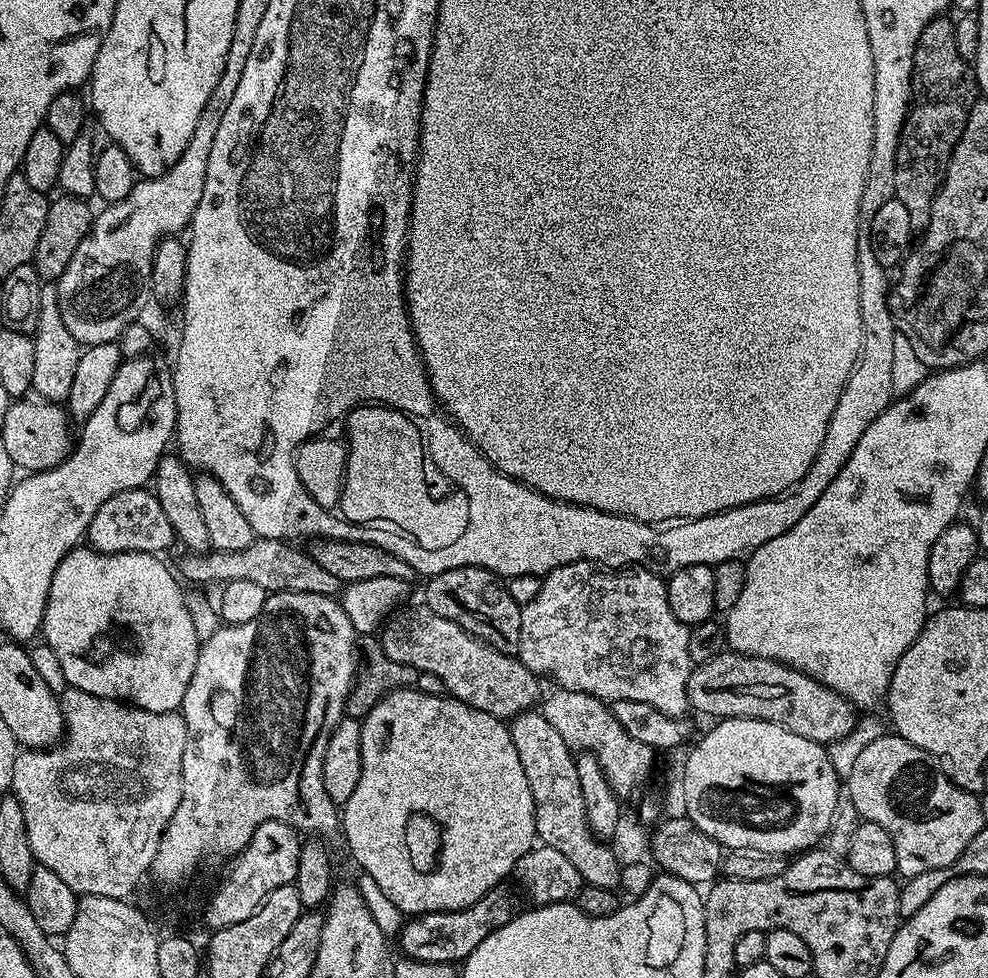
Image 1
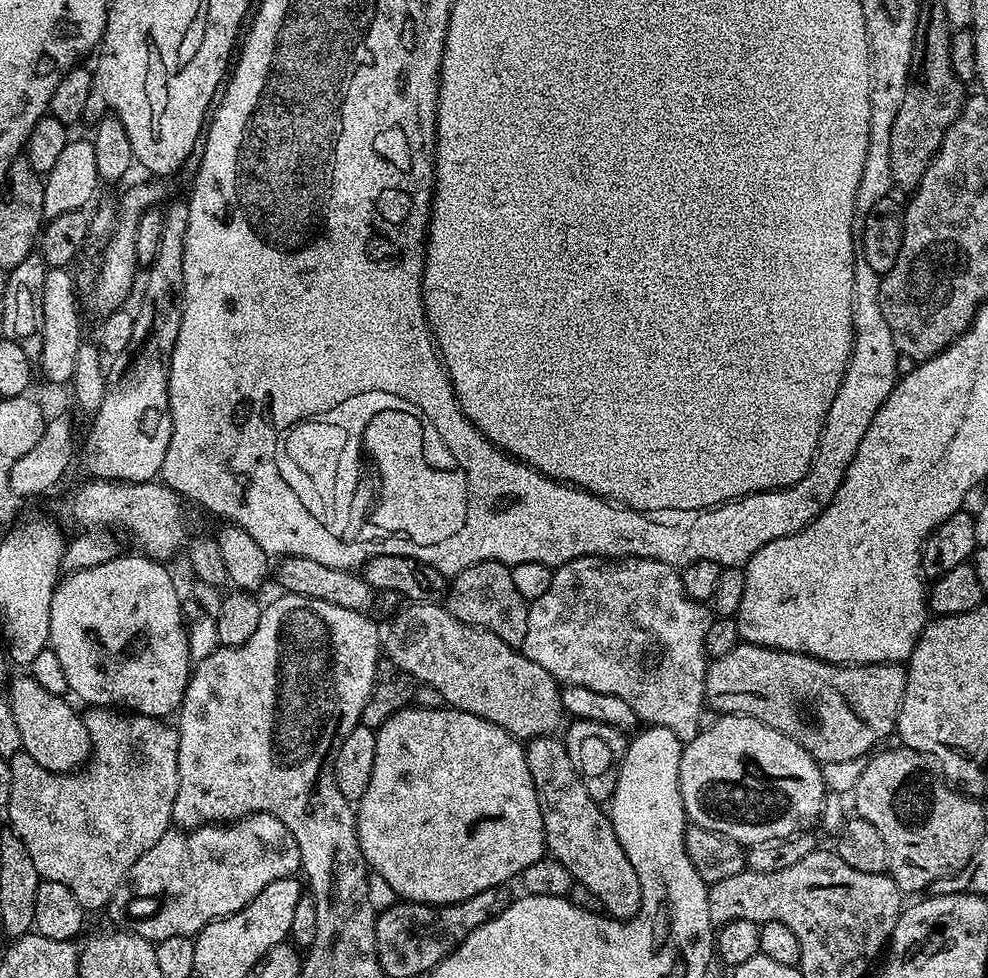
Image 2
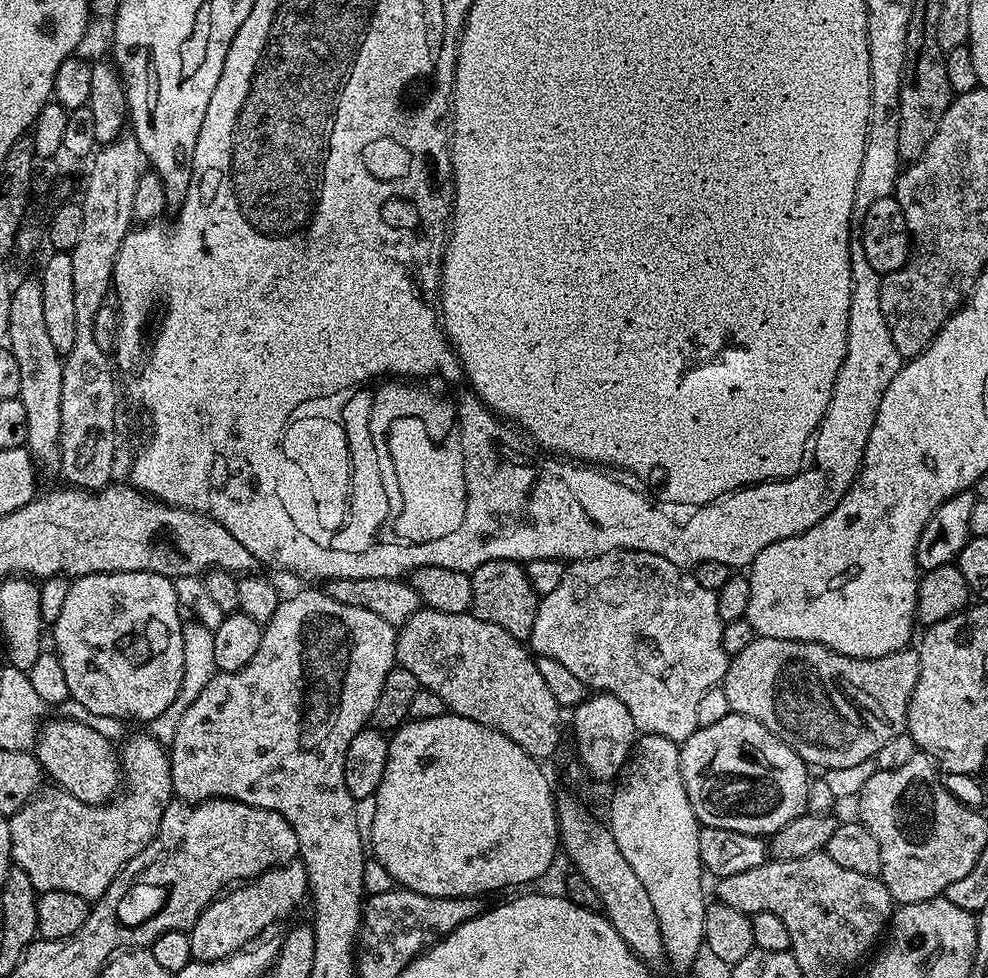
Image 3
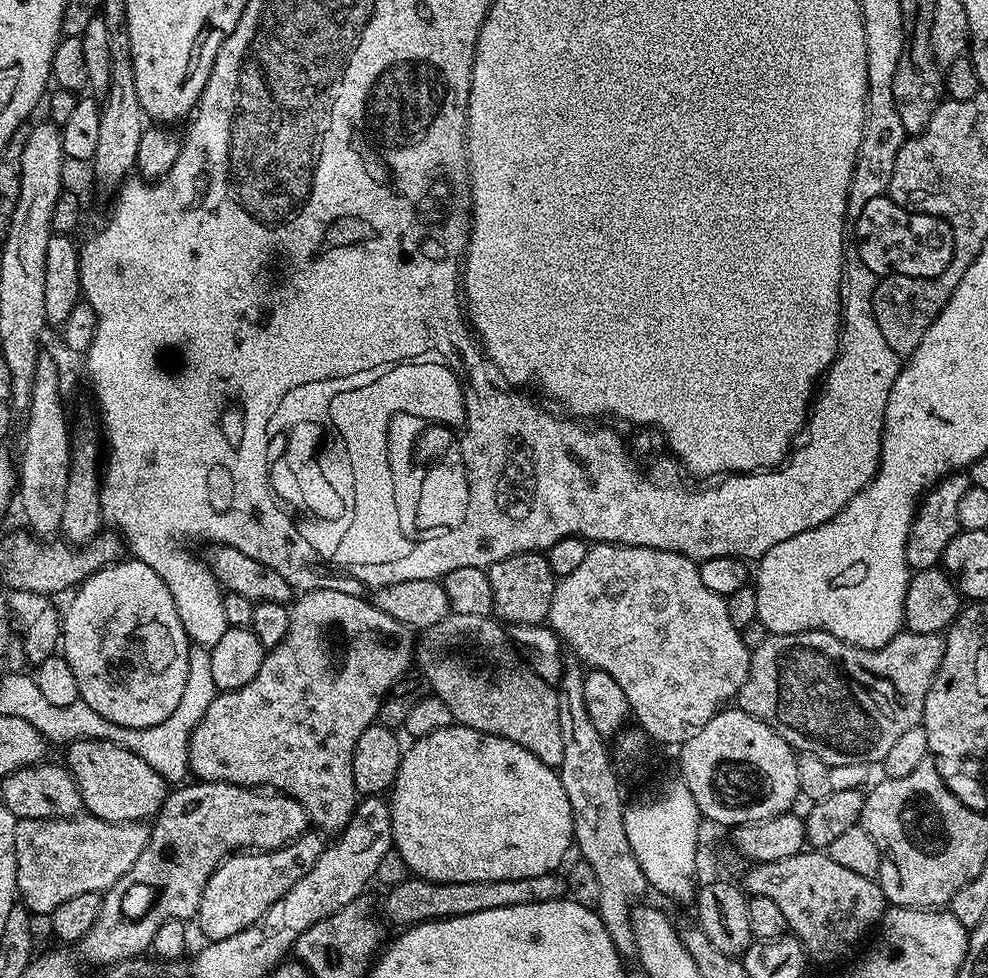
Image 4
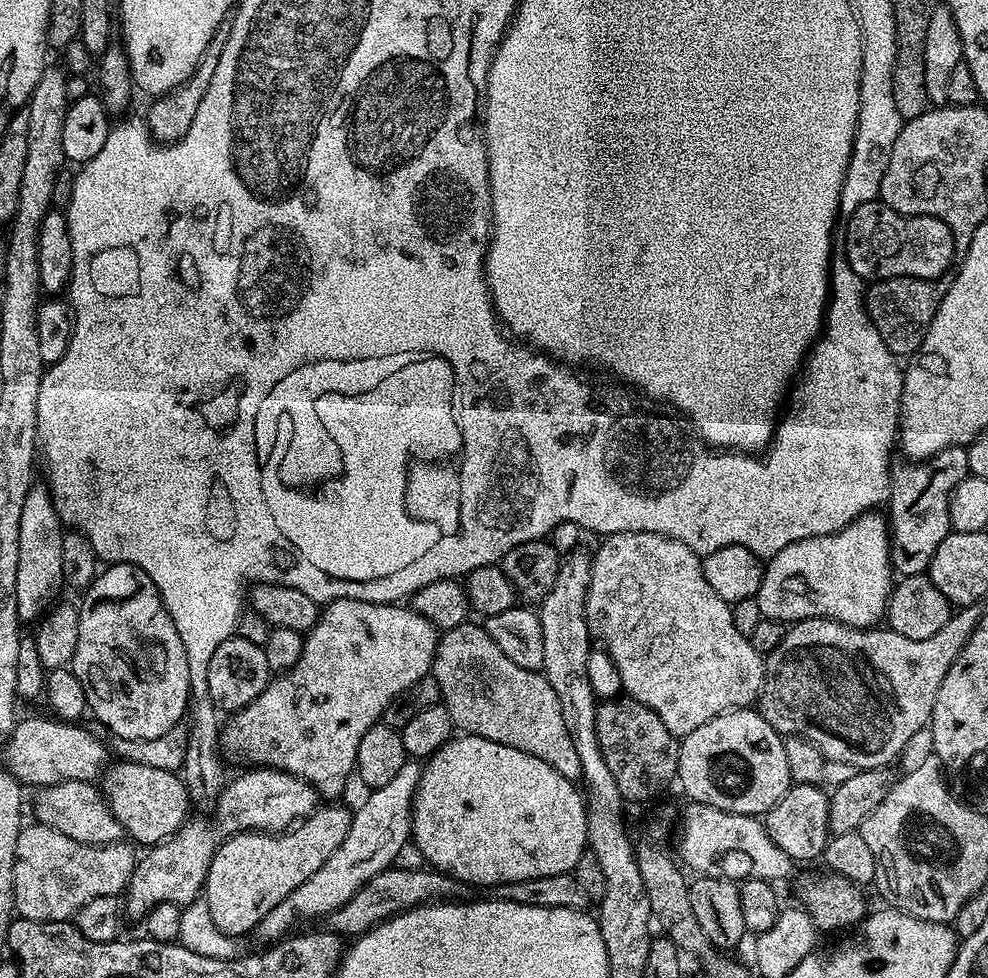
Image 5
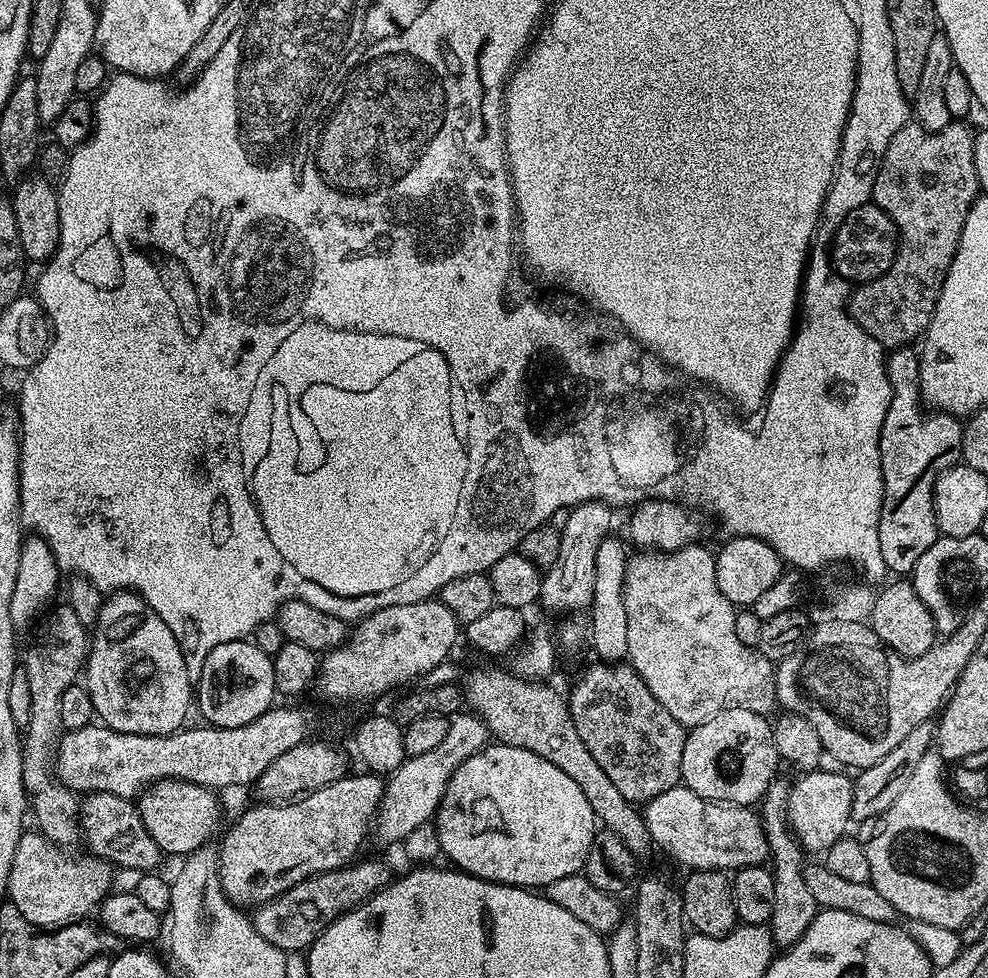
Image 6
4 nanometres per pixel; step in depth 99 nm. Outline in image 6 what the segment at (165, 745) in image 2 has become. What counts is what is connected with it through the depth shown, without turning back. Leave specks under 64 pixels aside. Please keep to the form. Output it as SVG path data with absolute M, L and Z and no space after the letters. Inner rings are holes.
M28 830L21 835L18 846L14 850L14 862L10 866L7 899L18 906L18 914L26 918L40 930L55 930L66 924L83 921L88 911L95 909L104 897L113 891L113 865L98 856L83 854L84 856L67 856L65 849L54 841L46 839L39 830Z

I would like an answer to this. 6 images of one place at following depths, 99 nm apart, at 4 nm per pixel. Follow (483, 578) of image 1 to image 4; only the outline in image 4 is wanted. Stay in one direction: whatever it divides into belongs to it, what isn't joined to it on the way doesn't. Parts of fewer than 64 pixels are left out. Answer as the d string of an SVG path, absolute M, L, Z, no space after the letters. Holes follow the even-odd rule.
M519 552L488 565L486 571L490 578L490 590L494 590L492 611L497 621L508 626L544 624L547 621L558 577L552 572L544 552Z

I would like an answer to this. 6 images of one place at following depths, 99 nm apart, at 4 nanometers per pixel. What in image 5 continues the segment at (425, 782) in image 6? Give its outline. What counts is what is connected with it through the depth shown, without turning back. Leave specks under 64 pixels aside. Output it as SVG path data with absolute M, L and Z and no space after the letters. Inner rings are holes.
M409 762L394 774L394 779L386 782L386 786L371 789L368 797L360 804L360 809L352 812L352 825L342 838L342 846L322 862L315 874L310 874L298 890L294 890L262 922L254 929L254 936L266 942L279 942L293 931L296 920L312 920L315 916L331 917L334 910L346 906L370 878L377 876L382 870L394 865L394 854L398 854L403 844L409 843L412 835L412 799L416 796L416 787L420 781L422 768L419 763Z

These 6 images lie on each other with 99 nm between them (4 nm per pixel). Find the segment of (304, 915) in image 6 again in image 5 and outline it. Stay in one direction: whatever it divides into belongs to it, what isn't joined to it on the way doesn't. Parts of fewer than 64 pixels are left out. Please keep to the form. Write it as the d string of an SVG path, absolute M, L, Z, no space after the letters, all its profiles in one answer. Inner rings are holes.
M395 866L382 870L346 906L334 910L330 917L331 931L339 932L341 937L355 938L369 932L374 926L378 926L383 920L389 920L391 916L397 916L399 912L405 912L411 908L417 908L419 904L429 902L464 902L469 899L469 885L455 880L444 872L429 870L427 867L418 870L398 870Z

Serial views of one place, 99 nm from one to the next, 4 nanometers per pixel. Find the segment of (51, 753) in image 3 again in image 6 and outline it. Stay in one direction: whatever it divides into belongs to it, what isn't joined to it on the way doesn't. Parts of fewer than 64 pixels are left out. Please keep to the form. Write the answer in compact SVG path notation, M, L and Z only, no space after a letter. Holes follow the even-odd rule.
M160 780L140 793L140 817L161 853L184 858L214 836L220 826L220 804L216 796L213 789L189 780Z

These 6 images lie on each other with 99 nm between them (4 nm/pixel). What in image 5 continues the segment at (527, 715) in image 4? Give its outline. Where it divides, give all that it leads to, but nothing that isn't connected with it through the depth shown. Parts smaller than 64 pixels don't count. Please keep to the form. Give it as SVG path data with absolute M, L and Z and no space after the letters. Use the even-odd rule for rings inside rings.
M472 623L447 629L437 639L432 659L430 675L438 682L441 701L453 725L469 736L490 738L490 742L534 754L534 758L542 758L546 766L558 770L562 778L579 781L582 762L578 762L578 750L574 750L570 730L566 730L554 686L543 671L522 670L522 666L510 662L498 650L494 638L479 623Z

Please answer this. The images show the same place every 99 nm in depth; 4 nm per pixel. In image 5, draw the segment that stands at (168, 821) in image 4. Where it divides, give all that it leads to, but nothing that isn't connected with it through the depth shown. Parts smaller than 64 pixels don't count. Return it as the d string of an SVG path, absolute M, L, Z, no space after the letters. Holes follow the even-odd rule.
M256 766L244 771L248 772L242 773L237 780L229 779L221 795L214 801L216 821L213 824L204 816L193 815L185 820L169 840L153 844L145 851L148 852L145 856L143 853L126 889L127 911L129 908L137 918L143 918L150 909L162 902L181 906L191 904L204 891L210 862L222 838L234 836L238 832L279 834L316 811L316 790L302 778L284 772L281 768Z

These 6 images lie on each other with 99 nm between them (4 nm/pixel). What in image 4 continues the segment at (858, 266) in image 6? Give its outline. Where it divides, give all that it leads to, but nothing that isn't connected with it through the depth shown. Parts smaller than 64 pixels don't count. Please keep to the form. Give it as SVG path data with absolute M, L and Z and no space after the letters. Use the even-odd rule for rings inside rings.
M887 194L870 198L870 202L862 206L862 214L855 216L854 224L855 250L862 258L862 266L866 266L877 278L917 276L929 280L942 274L956 253L952 228L942 218L898 206Z

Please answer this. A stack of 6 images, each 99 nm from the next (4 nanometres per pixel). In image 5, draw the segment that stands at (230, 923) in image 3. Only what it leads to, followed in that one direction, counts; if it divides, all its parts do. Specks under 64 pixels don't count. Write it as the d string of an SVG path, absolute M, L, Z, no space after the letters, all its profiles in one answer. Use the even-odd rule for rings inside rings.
M328 802L317 807L305 820L279 834L238 832L227 837L217 848L210 862L202 893L202 898L209 906L210 917L218 930L233 938L240 938L243 932L251 933L256 924L262 922L262 918L266 918L266 914L270 914L274 906L278 906L278 902L282 902L290 893L298 890L298 886L302 886L302 882L306 882L310 874L315 874L322 862L326 862L326 858L330 858L330 854L338 850L338 846L342 846L342 838L346 838L351 825L352 812L344 809L340 802Z

